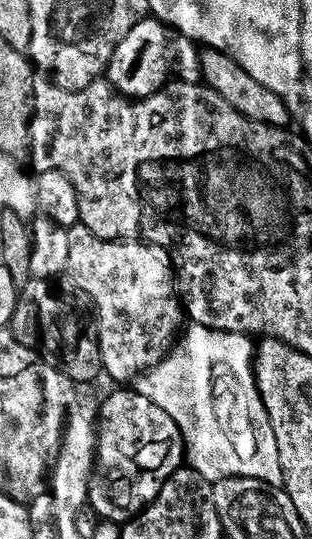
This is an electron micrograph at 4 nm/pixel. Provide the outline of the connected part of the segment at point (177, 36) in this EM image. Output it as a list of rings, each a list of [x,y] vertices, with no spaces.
[[[144,18],[125,34],[125,38],[121,38],[117,50],[113,50],[105,78],[118,95],[128,98],[148,96],[168,83],[170,72],[175,80],[198,81],[199,53],[196,41],[182,36],[176,28],[170,28],[162,20]]]

